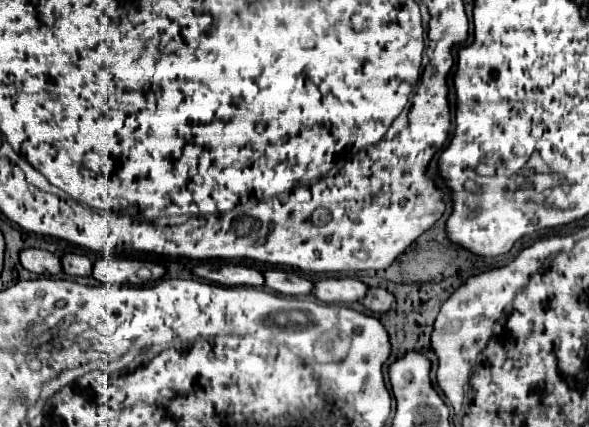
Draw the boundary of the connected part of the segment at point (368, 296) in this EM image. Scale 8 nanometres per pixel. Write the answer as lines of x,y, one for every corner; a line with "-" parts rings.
369,287
367,293
365,293
365,297
363,297
359,303
361,303
363,307
371,309
371,311
387,311
393,301
395,301
395,297
393,297
389,291

